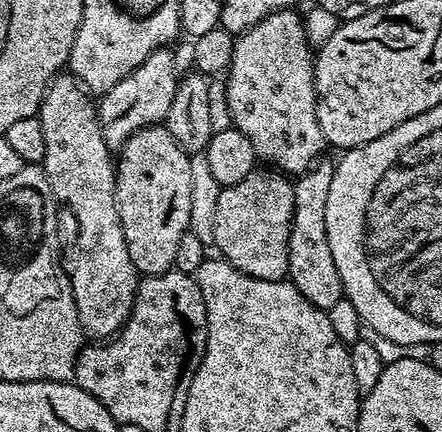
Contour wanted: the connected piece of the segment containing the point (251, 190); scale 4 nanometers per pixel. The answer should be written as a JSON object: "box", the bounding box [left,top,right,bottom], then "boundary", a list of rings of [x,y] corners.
{"box":[211,168,294,281],"boundary":[[[254,168],[239,184],[222,186],[211,216],[212,245],[217,246],[216,253],[255,280],[282,281],[289,273],[294,208],[293,182],[276,168]]]}

